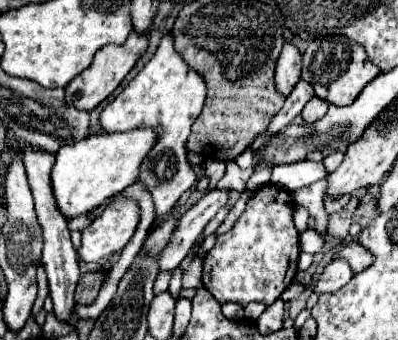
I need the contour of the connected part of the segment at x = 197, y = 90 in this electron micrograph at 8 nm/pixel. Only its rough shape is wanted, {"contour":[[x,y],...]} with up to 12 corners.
{"contour":[[164,35],[100,113],[104,133],[152,129],[138,173],[166,215],[196,183],[186,139],[202,77]]}

